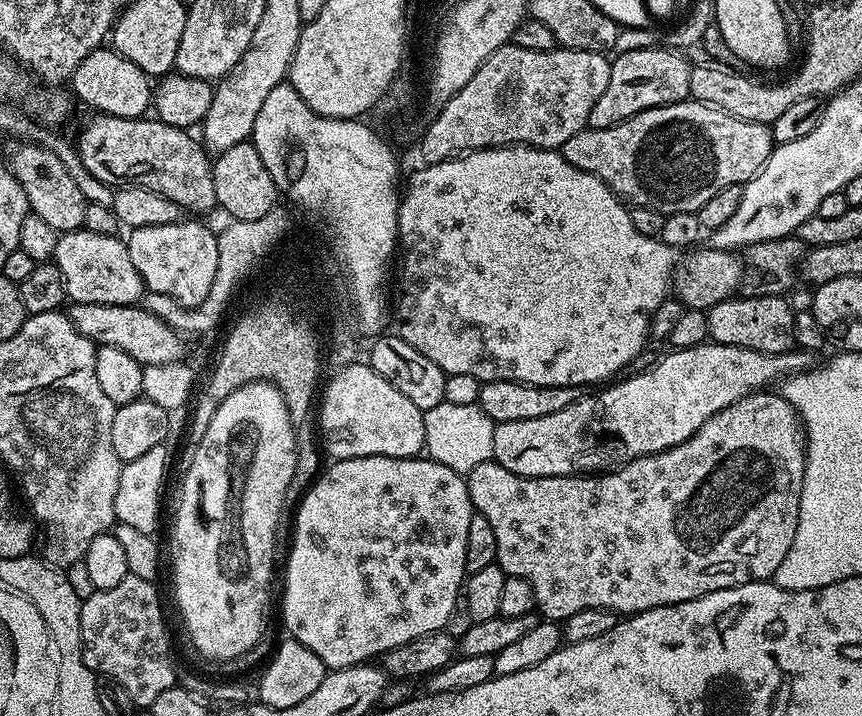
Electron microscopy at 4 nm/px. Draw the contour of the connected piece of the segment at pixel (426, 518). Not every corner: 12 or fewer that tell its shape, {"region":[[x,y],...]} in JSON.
{"region":[[329,459],[280,564],[329,669],[447,629],[467,479]]}

